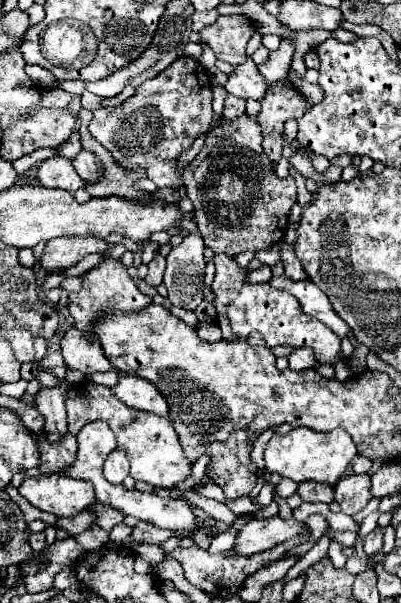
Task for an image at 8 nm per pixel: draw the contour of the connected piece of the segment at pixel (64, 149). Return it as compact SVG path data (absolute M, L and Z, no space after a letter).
M77 118L75 121L74 132L72 132L72 138L70 138L70 140L66 140L66 144L62 144L62 146L58 146L58 148L56 148L62 156L66 156L66 158L74 158L74 156L82 150L79 132L80 126L81 121Z

